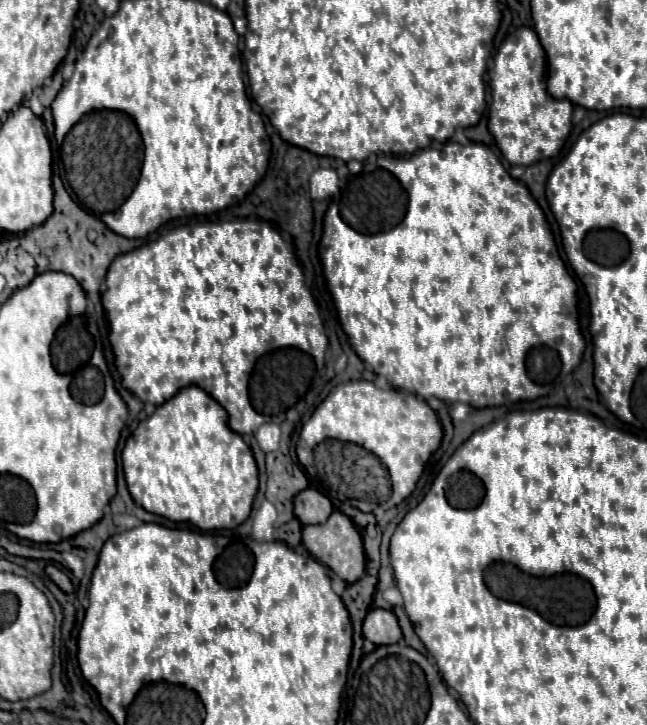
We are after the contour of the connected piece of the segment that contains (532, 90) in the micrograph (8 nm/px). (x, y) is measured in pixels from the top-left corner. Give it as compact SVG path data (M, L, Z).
M518 28L510 34L488 72L490 76L490 118L488 130L494 136L502 156L512 166L530 166L538 160L552 158L564 144L572 128L572 102L554 100L546 92L546 58L532 28Z

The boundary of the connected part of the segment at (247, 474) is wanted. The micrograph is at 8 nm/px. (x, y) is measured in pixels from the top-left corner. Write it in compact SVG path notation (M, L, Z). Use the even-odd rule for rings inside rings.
M196 386L182 388L172 400L158 406L148 420L138 424L122 450L122 468L136 504L172 522L190 522L200 530L240 526L248 518L258 490L258 468L250 446L228 428L224 408Z

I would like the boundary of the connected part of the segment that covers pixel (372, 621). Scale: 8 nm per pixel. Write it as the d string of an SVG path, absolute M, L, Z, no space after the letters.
M370 610L366 620L364 620L364 628L362 634L366 640L370 640L374 646L388 646L388 644L396 644L402 638L398 620L394 616L394 612L390 610Z

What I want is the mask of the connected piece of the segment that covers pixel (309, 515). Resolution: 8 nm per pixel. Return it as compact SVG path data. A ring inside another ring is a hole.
M306 488L294 498L294 516L304 524L324 524L332 514L332 504L318 490Z

